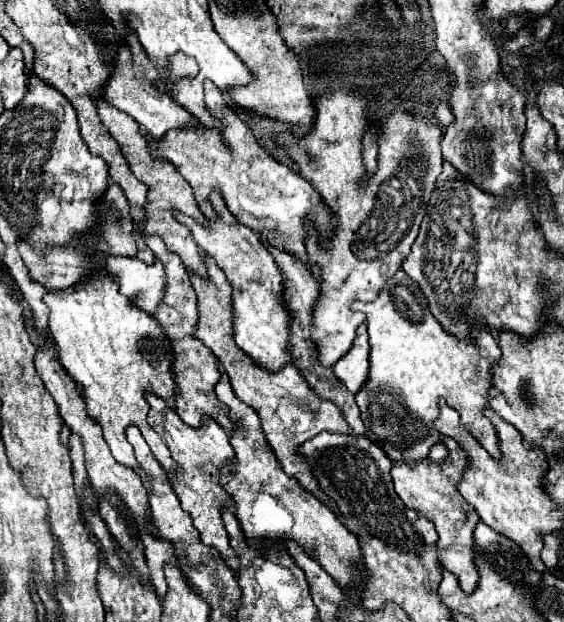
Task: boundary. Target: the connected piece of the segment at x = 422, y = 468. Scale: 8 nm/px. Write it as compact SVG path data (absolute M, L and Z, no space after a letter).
M444 437L442 443L450 449L450 455L442 465L428 463L426 459L422 459L416 465L396 463L392 467L392 481L394 481L394 489L396 489L398 497L404 501L404 505L408 509L422 513L426 519L430 519L434 523L434 527L440 535L438 549L440 549L442 567L456 575L464 593L472 593L472 591L476 591L474 587L478 583L478 567L474 563L476 541L472 539L472 531L474 531L476 523L480 521L480 517L476 515L474 507L470 503L466 503L466 499L456 491L456 487L460 485L460 479L464 477L464 471L468 467L468 455L464 455L462 447L452 437Z

